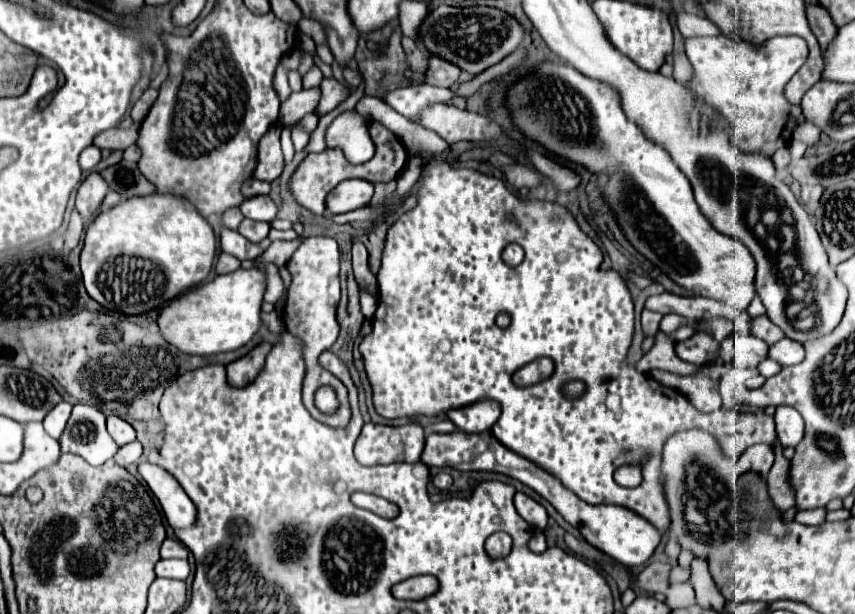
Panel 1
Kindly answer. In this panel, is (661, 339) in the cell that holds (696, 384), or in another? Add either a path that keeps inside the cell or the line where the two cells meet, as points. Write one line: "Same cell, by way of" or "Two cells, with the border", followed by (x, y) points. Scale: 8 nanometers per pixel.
Two cells, with the border (650, 374), (650, 372), (653, 371), (653, 369), (657, 368), (680, 376), (691, 376), (696, 375), (699, 372), (699, 368)

